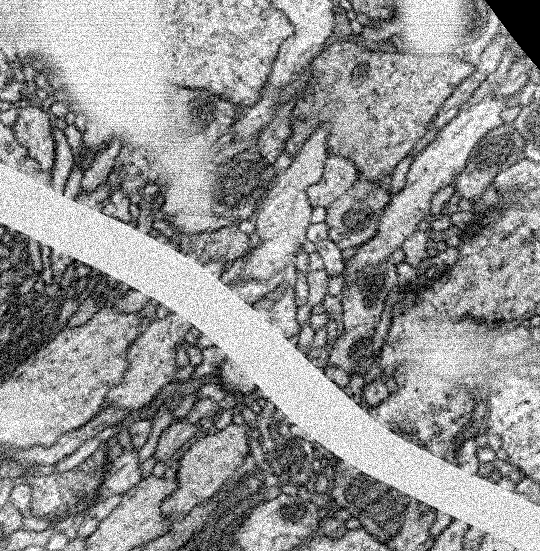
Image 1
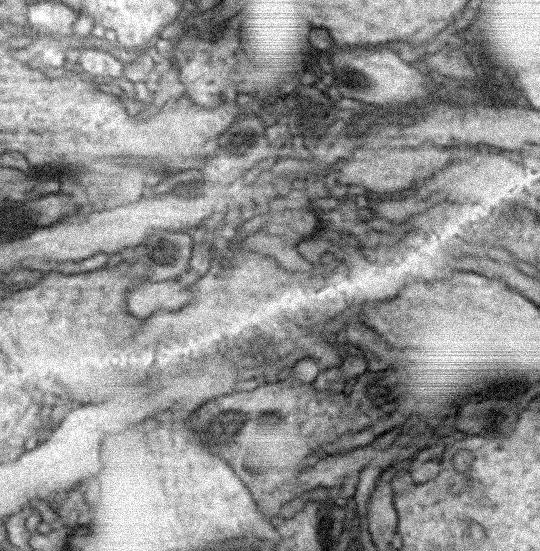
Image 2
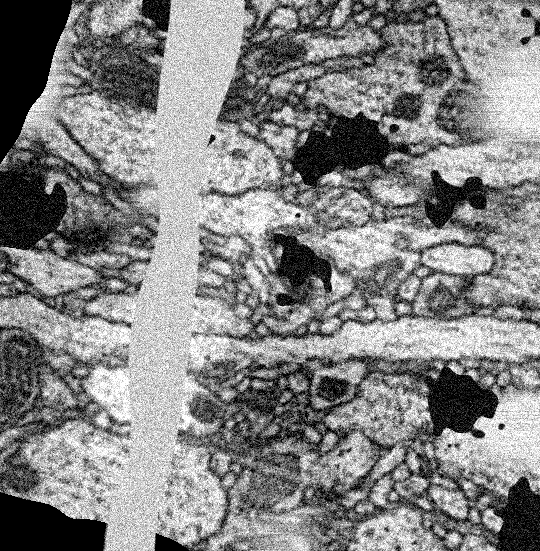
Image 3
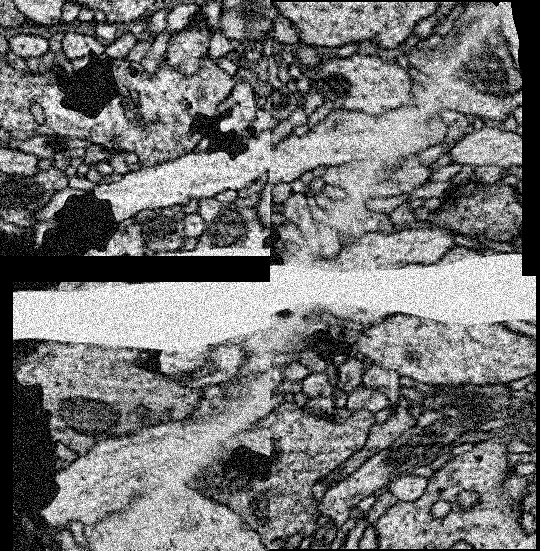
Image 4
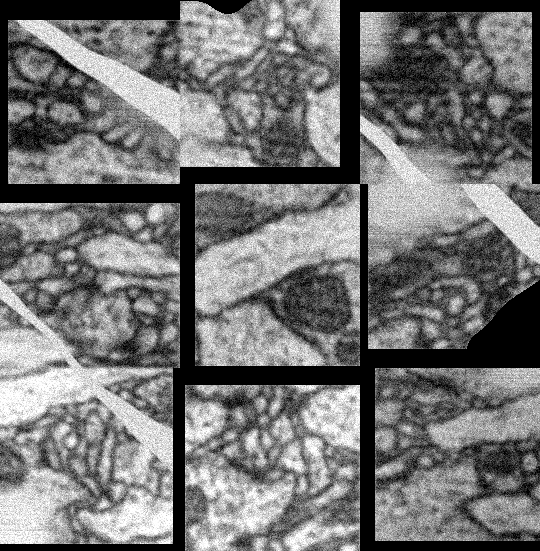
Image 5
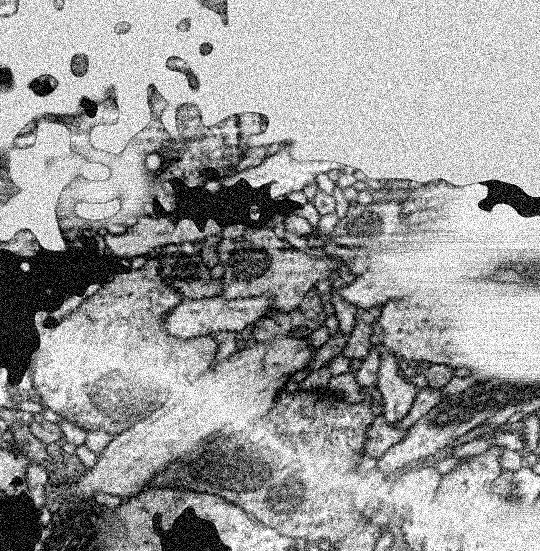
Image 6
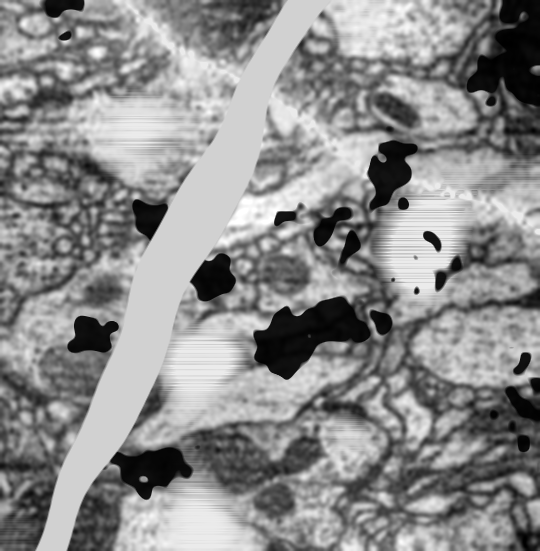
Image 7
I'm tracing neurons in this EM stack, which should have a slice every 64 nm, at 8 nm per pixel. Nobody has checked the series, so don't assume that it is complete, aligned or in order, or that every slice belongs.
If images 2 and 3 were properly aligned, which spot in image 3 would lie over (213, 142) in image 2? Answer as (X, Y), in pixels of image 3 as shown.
(362, 393)

